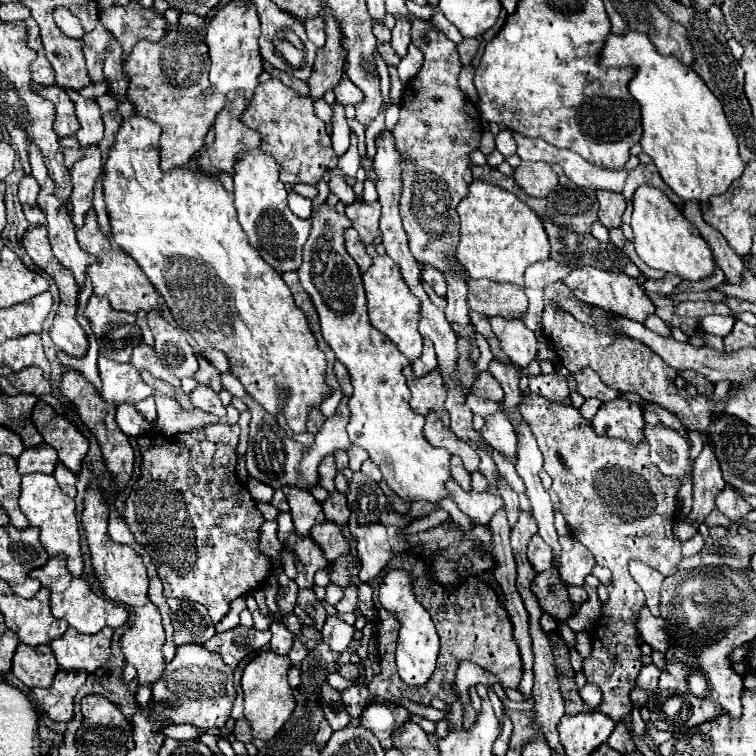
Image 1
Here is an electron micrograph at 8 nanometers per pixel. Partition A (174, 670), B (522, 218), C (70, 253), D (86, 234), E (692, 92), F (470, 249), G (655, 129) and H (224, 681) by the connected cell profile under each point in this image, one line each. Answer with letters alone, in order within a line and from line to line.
A H
B F
C
D
E G

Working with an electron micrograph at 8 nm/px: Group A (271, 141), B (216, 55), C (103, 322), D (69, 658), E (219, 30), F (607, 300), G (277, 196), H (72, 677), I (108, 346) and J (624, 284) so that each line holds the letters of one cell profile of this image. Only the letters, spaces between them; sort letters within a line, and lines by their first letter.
A
B E
C I
D
F J
G
H

